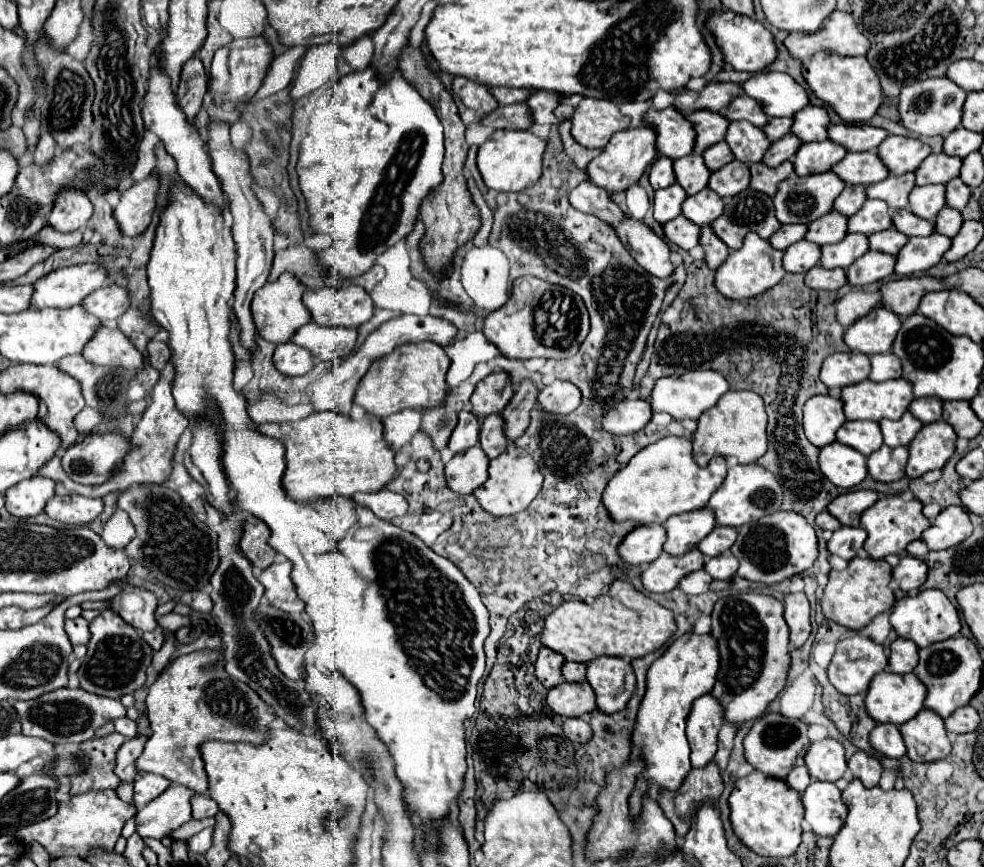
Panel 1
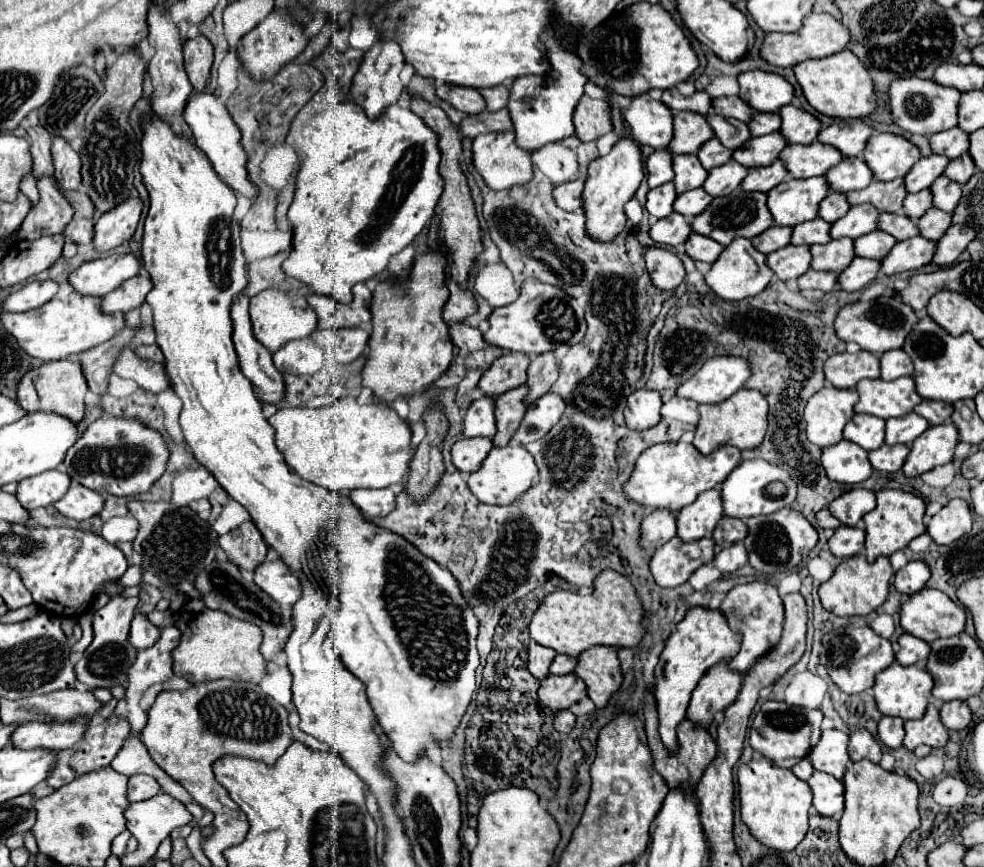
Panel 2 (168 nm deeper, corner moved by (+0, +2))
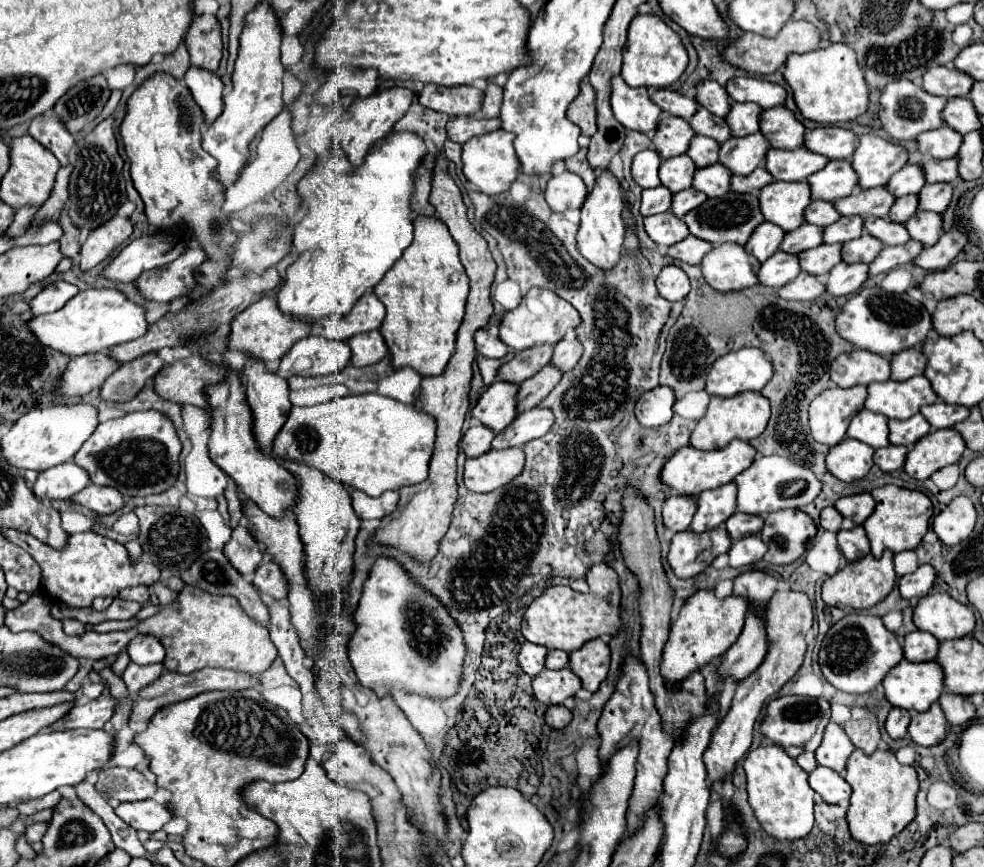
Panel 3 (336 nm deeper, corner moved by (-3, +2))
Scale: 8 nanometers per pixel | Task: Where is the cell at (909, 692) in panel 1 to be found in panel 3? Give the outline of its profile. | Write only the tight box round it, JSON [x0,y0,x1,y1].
[882,659,944,713]

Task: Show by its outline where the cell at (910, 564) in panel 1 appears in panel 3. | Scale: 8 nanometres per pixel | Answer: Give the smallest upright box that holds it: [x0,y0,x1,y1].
[898,565,936,599]

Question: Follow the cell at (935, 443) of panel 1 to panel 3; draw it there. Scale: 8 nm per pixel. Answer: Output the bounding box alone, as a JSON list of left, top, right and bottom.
[904,429,964,479]

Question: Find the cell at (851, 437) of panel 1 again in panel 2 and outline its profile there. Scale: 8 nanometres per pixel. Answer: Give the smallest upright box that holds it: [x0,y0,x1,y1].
[843,413,885,451]

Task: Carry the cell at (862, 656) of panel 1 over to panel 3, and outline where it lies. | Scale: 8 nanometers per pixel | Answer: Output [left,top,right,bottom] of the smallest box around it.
[820,613,902,693]

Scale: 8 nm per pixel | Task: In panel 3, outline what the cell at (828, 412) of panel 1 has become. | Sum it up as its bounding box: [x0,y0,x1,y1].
[808,387,866,447]

